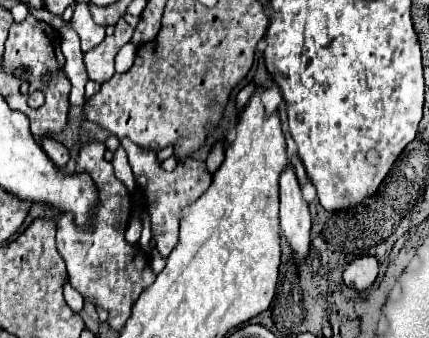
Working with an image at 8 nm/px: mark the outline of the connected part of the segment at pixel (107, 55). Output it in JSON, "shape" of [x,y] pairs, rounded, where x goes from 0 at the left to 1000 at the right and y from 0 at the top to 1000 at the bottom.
{"shape":[[[280,50],[266,86],[266,104],[247,109],[233,133],[224,133],[196,163],[196,192],[210,234],[228,246],[247,246],[266,222],[266,169],[275,145],[303,121],[308,98],[312,86]]]}

